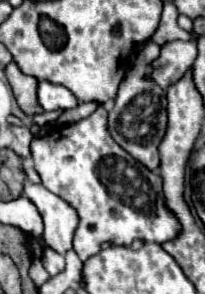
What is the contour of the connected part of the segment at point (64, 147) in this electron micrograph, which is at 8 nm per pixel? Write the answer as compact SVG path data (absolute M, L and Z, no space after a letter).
M99 106L89 118L83 118L75 124L55 128L43 138L31 140L31 158L35 162L35 170L41 176L41 184L51 190L53 194L61 196L69 206L77 210L79 226L73 234L73 250L81 260L87 260L95 256L101 250L101 244L113 242L117 246L131 246L133 240L143 242L157 242L163 244L167 240L173 240L181 226L179 220L173 216L173 212L165 206L165 198L161 192L161 176L141 166L137 160L133 160L109 134L107 126L107 110Z

